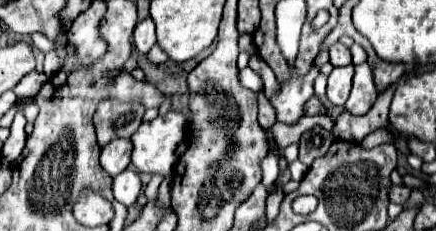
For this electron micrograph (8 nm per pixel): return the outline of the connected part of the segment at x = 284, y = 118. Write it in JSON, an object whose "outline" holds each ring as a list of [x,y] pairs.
{"outline":[[[313,65],[307,75],[295,75],[287,83],[279,83],[279,91],[271,97],[271,105],[277,113],[277,121],[293,125],[305,115],[305,103],[313,97],[313,81],[319,75],[319,67]]]}

